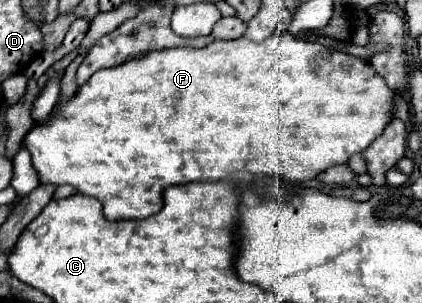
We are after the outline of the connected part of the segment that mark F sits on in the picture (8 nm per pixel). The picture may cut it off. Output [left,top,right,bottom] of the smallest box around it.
[24,29,396,221]

